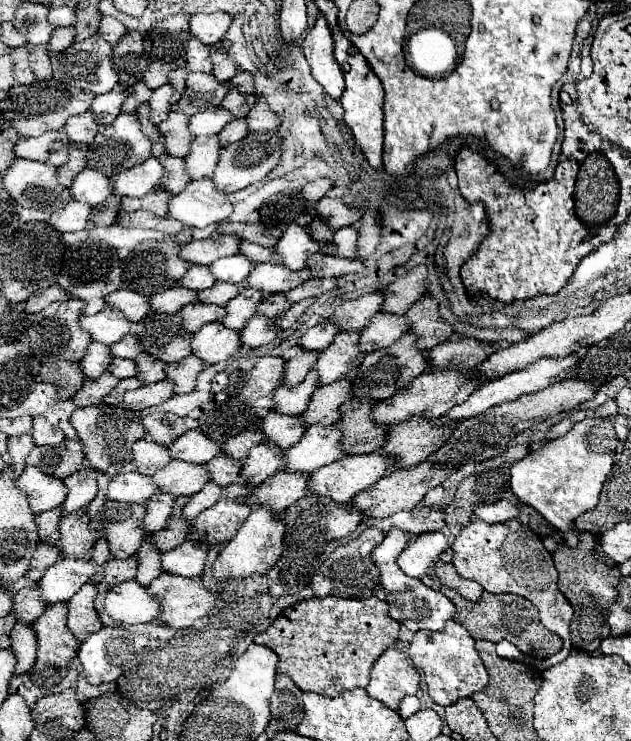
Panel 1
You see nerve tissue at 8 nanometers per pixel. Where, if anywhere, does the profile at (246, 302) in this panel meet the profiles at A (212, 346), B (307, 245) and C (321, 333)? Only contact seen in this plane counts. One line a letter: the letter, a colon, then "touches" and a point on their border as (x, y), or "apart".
A: touches (228, 327)
B: apart
C: apart

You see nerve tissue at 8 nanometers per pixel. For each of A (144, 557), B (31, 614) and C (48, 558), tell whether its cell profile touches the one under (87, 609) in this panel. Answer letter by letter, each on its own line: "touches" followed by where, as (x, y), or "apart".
A: apart
B: apart
C: apart

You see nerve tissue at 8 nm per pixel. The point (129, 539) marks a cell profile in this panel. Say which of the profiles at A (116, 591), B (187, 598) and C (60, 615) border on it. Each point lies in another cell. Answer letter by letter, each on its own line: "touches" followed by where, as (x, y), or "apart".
A: apart
B: apart
C: apart

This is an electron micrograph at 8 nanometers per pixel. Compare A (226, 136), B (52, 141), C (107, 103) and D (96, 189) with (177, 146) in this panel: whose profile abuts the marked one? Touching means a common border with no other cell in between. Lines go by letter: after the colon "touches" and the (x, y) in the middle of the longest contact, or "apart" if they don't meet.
A: apart
B: apart
C: apart
D: apart

